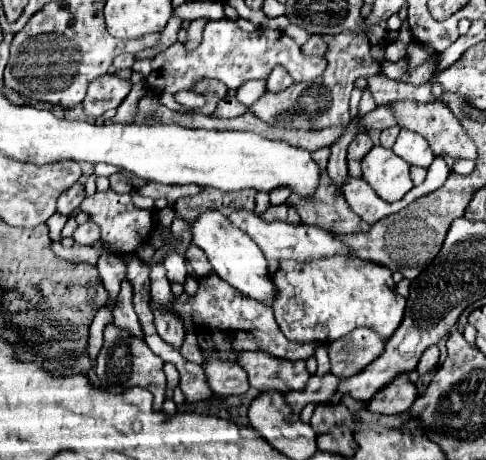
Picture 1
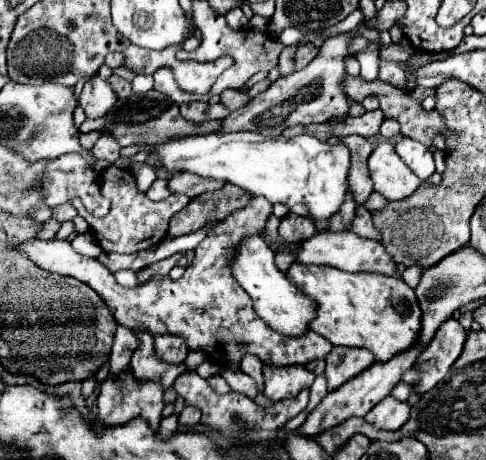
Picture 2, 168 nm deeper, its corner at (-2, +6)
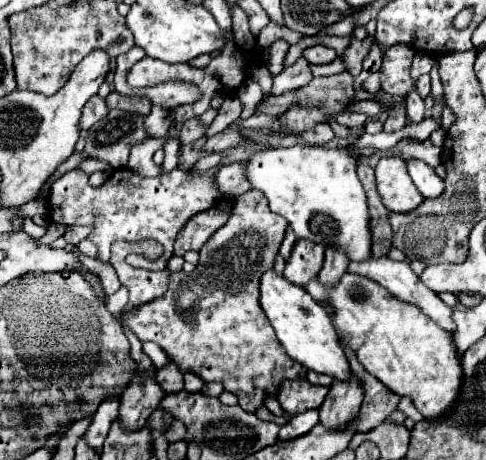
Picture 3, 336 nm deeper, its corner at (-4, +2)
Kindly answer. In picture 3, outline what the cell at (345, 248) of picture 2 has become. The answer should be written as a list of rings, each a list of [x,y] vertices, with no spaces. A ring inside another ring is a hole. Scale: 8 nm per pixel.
[[[384,257],[384,259],[370,259],[370,261],[364,261],[362,265],[354,265],[350,263],[348,267],[350,273],[358,273],[358,275],[364,275],[368,279],[374,279],[376,283],[380,283],[382,287],[386,287],[390,291],[392,297],[404,301],[404,303],[410,303],[410,305],[416,305],[426,317],[430,317],[434,323],[438,323],[442,329],[454,333],[456,331],[456,323],[452,319],[452,307],[448,307],[440,297],[438,293],[434,293],[432,289],[428,289],[418,275],[414,275],[414,271],[410,269],[408,263],[398,263],[398,261],[392,261],[390,257]]]

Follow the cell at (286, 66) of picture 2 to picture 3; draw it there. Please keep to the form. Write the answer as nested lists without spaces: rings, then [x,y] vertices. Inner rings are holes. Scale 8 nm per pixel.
[[[314,45],[314,47],[308,47],[304,53],[302,53],[312,65],[326,65],[326,63],[332,63],[338,55],[334,49],[328,49],[328,47],[320,47],[320,45]]]

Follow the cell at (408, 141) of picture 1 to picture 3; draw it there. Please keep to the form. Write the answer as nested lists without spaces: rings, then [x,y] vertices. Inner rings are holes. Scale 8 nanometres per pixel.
[[[410,161],[408,173],[410,173],[414,185],[418,187],[418,191],[426,199],[434,199],[434,197],[442,195],[444,181],[434,173],[434,169],[430,169],[430,165],[420,165],[420,161]]]

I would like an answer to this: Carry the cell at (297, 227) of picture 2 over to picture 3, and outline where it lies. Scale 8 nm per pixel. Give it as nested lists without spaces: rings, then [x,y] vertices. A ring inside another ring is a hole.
[[[296,241],[290,261],[286,263],[284,277],[294,285],[304,287],[310,279],[318,275],[322,263],[324,263],[322,245],[314,245],[312,241]]]

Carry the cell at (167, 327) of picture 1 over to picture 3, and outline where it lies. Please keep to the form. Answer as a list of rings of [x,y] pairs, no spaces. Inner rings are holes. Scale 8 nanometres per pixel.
[[[172,361],[170,367],[166,365],[166,369],[158,369],[158,371],[156,371],[156,383],[162,387],[162,391],[164,391],[166,395],[168,395],[168,393],[178,393],[178,391],[184,389],[182,373],[180,373],[180,369],[174,365],[174,361]]]

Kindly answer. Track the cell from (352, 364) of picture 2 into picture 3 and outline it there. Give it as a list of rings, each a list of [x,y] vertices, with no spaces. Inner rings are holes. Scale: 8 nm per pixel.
[[[354,375],[350,377],[350,381],[342,381],[342,383],[334,381],[330,385],[328,397],[320,407],[322,425],[332,431],[348,427],[358,417],[362,397],[364,397],[364,389]]]

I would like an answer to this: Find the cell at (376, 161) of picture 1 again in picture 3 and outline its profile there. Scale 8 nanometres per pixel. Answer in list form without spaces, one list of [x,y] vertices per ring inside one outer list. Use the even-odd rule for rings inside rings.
[[[400,157],[380,159],[376,165],[376,181],[378,193],[382,195],[386,209],[392,213],[408,213],[424,201],[418,189],[414,189],[406,163]]]

